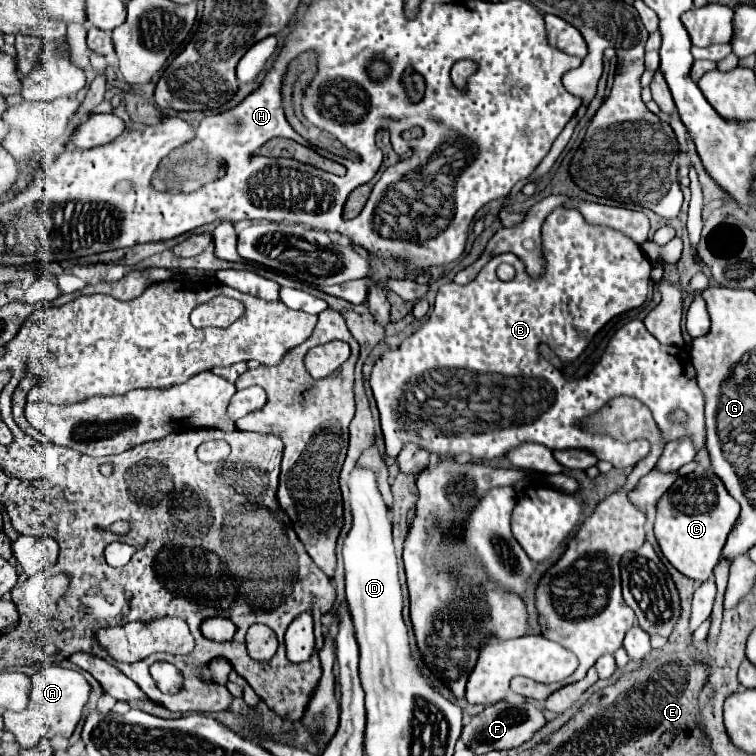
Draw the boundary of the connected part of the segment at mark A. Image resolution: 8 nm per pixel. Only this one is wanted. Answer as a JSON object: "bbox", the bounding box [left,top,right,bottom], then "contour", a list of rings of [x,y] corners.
{"bbox":[4,666,90,748],"contour":[[[46,666],[40,668],[32,678],[32,692],[28,698],[28,708],[22,712],[6,712],[4,728],[16,736],[16,742],[22,748],[34,748],[40,738],[52,740],[54,736],[70,738],[90,696],[90,684],[76,670]]]}

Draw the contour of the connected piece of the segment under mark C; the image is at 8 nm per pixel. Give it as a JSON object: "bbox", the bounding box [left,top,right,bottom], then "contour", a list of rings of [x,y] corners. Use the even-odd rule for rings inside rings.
{"bbox":[654,470,740,582],"contour":[[[710,470],[678,478],[658,502],[654,536],[666,560],[684,576],[704,582],[720,560],[726,536],[740,514],[740,504],[728,494],[722,480]]]}

